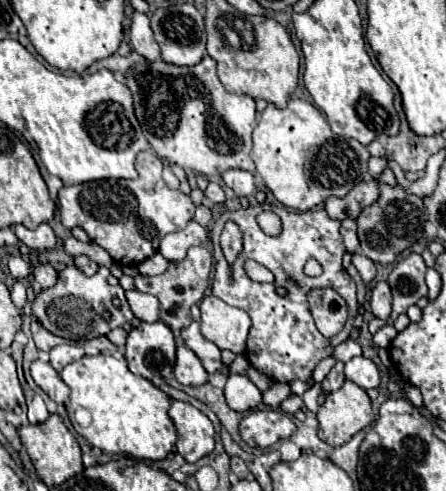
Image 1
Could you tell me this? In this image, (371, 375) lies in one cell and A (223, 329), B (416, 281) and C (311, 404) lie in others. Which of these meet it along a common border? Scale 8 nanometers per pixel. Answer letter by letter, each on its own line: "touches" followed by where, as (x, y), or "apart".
A: apart
B: apart
C: apart

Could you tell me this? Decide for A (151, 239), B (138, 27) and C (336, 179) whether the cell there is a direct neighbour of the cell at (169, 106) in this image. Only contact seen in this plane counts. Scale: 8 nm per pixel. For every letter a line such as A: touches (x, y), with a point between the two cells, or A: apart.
A: touches (156, 153)
B: touches (153, 62)
C: touches (252, 145)

